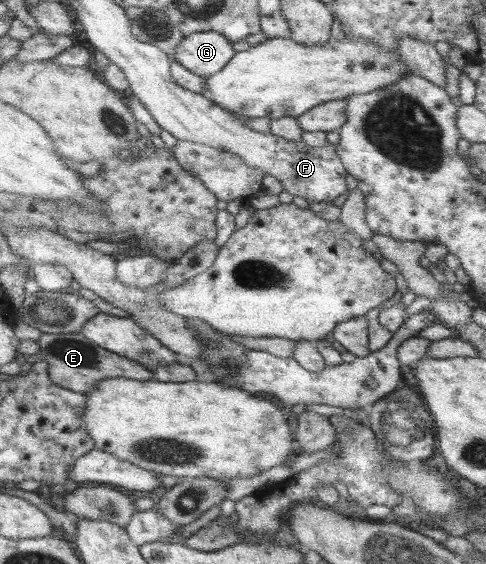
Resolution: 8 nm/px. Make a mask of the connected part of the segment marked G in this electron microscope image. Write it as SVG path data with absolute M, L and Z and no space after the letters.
M218 31L188 33L172 60L198 76L214 76L234 57L232 44Z

